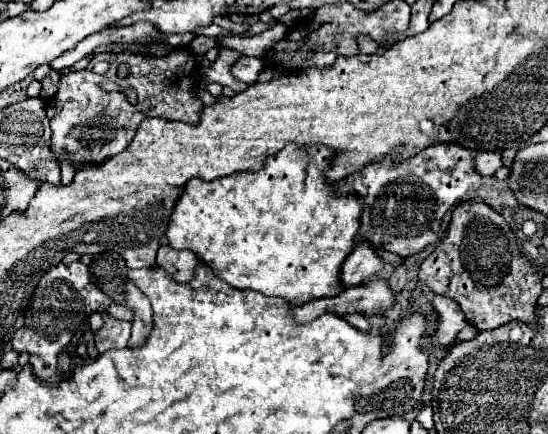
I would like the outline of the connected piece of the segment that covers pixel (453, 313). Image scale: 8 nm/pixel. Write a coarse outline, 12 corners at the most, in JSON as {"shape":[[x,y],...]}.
{"shape":[[437,295],[433,307],[439,327],[433,343],[453,345],[467,325],[461,307]]}

